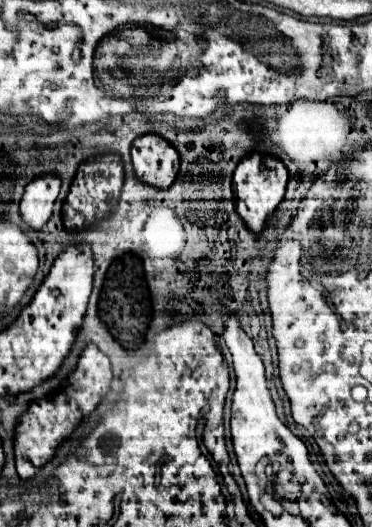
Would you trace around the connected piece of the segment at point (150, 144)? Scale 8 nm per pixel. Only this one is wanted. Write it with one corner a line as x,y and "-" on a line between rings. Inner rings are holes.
144,134
132,142
132,164
140,182
166,188
178,176
180,156
176,148
158,134

